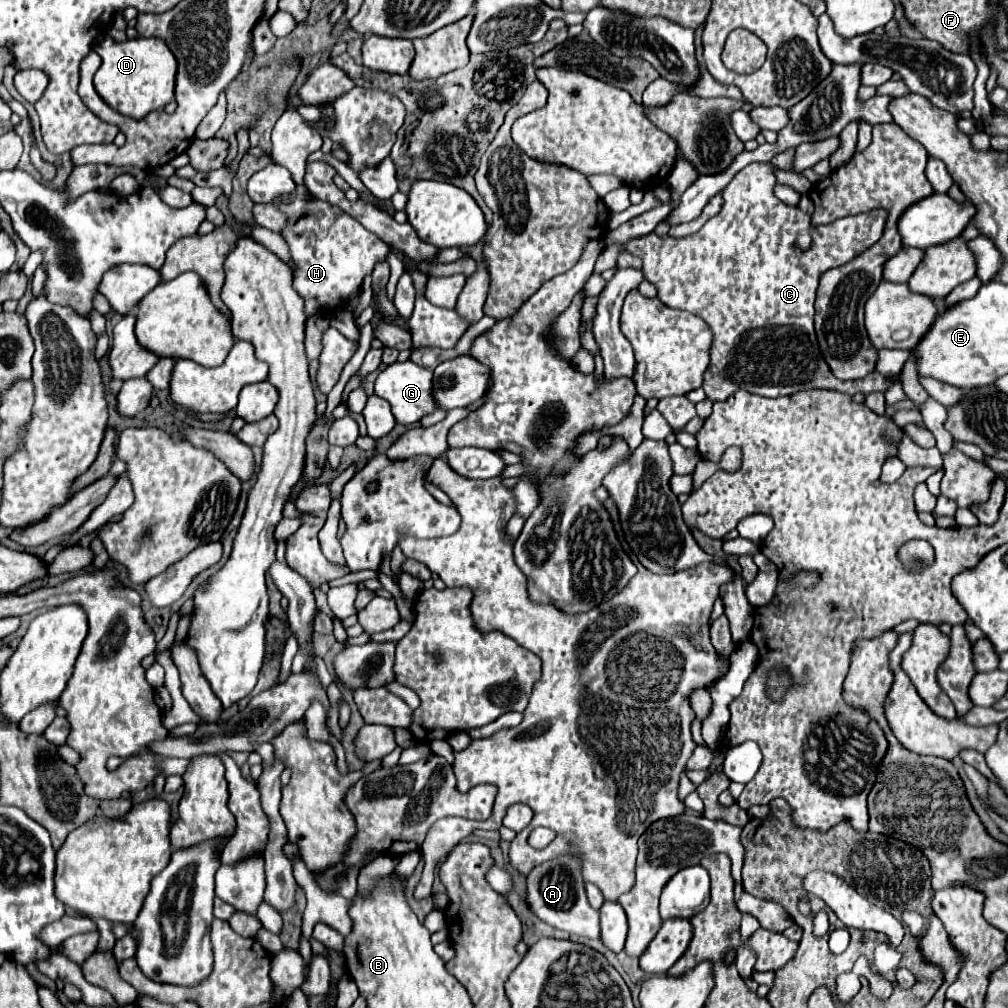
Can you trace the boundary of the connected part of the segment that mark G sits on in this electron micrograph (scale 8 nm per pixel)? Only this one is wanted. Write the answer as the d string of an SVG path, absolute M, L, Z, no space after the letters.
M411 360L389 364L375 380L375 394L391 404L393 416L399 424L415 424L423 416L437 410L437 402L433 398L433 372L423 366L417 366Z

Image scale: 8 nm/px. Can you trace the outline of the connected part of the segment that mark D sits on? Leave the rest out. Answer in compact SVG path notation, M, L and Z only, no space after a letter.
M101 34L95 42L95 52L103 60L95 74L95 90L113 110L139 120L153 110L165 108L173 100L177 60L161 38L133 38L115 42L109 34Z

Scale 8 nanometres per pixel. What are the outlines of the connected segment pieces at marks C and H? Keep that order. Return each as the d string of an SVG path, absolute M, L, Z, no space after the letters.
M749 164L735 174L729 186L723 190L723 208L713 216L697 234L687 238L659 238L655 232L643 238L635 238L623 246L611 244L597 258L595 272L615 268L619 250L629 250L635 256L643 258L643 272L649 282L659 290L659 300L671 308L687 310L703 318L709 328L713 328L713 348L711 348L711 366L705 372L703 390L711 402L727 400L737 390L747 390L751 394L779 398L791 396L809 388L827 388L845 394L869 394L885 392L891 386L891 380L879 372L871 372L863 380L839 380L831 374L827 362L823 360L813 330L813 302L823 272L839 268L871 248L881 236L887 222L887 210L871 210L867 214L845 216L825 226L813 226L811 216L799 210L797 206L787 206L779 202L773 194L775 176L773 164Z
M297 186L291 204L275 204L289 216L283 238L295 262L293 284L305 300L305 314L313 316L325 306L343 306L351 294L361 290L363 278L373 272L375 262L385 260L389 246L365 230L353 216L323 200L311 200L303 186Z

